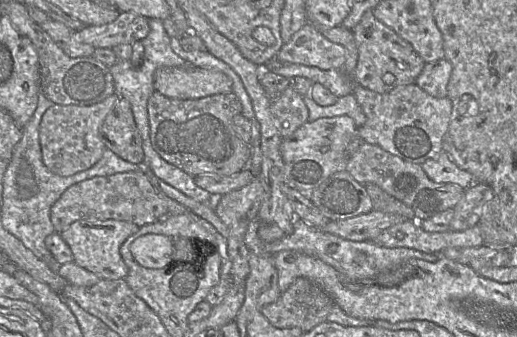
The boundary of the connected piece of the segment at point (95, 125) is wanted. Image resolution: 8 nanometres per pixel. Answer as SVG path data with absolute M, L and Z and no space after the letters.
M114 93L103 101L89 106L54 104L44 113L39 127L39 140L42 160L52 173L62 177L72 176L91 168L102 158L106 147L102 141L101 126L119 98L120 96Z

